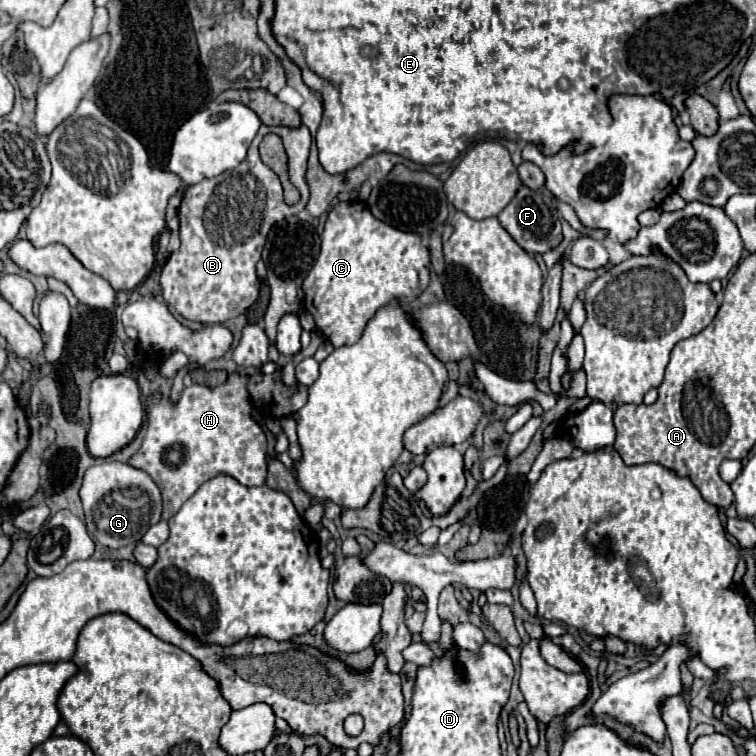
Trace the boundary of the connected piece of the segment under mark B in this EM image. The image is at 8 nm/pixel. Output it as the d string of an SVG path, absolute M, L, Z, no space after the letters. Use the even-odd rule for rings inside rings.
M262 124L242 164L216 178L190 184L186 188L178 208L182 244L176 252L170 254L160 276L162 296L166 304L174 306L182 316L190 320L218 324L244 314L256 302L260 290L256 276L256 262L260 260L260 226L264 226L264 222L278 222L304 210L308 200L304 170L310 140L310 132L304 124L298 128ZM268 132L278 134L284 142L290 182L300 192L300 200L292 206L284 202L280 178L260 160L258 154L258 144Z

